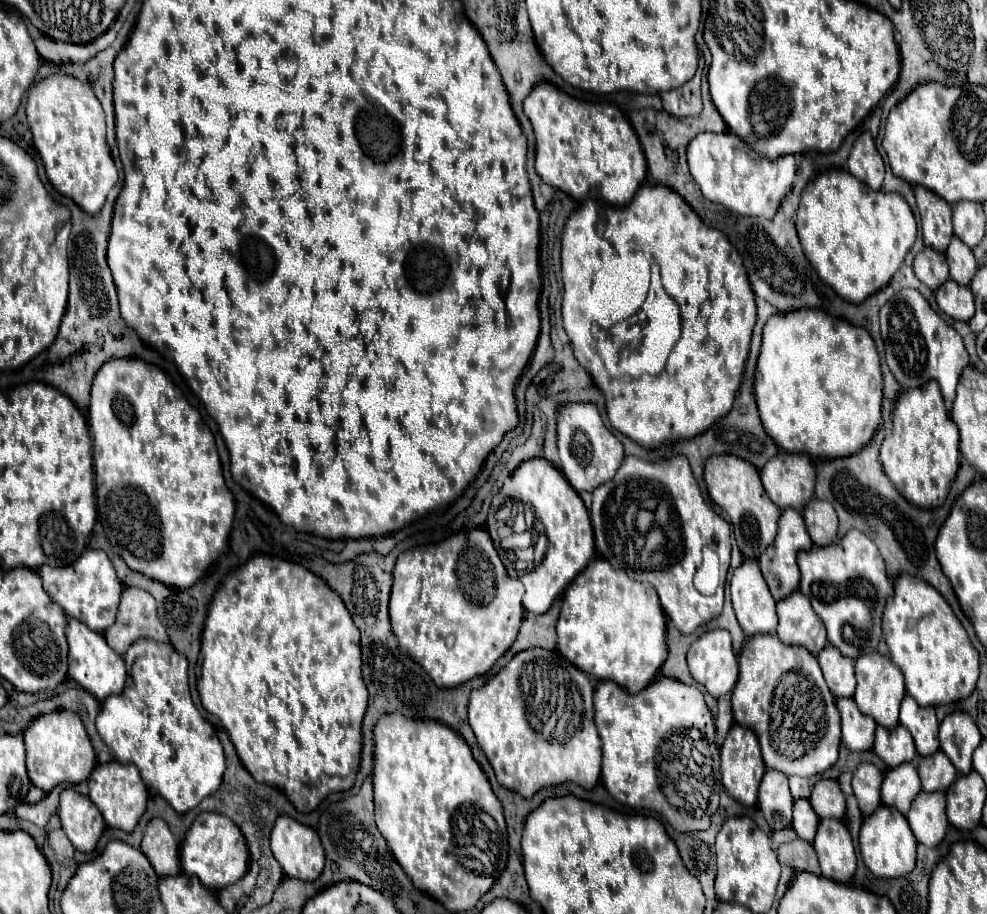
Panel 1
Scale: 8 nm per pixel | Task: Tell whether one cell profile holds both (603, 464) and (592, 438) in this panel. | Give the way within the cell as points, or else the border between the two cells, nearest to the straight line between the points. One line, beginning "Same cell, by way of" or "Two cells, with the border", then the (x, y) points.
Same cell, by way of (603, 462)

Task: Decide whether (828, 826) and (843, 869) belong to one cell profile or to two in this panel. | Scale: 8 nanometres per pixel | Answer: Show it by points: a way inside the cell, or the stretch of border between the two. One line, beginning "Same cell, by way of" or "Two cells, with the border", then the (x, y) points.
Same cell, by way of (830, 847)

